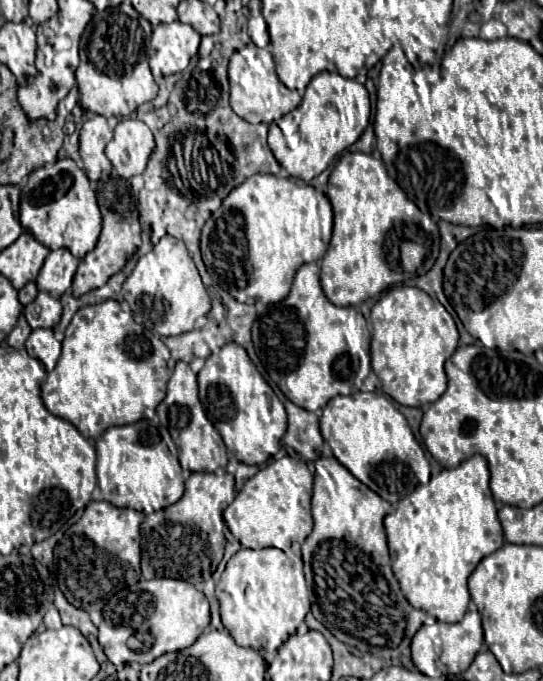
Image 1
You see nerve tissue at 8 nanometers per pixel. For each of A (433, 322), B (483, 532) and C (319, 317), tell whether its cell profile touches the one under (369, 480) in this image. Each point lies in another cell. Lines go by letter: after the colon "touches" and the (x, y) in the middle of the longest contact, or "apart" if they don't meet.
A: touches (388, 396)
B: touches (413, 489)
C: touches (341, 394)

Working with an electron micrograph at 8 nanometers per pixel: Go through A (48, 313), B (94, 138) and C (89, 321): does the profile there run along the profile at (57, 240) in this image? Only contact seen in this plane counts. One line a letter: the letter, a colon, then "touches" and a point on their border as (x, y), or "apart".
A: apart
B: touches (86, 174)
C: apart

